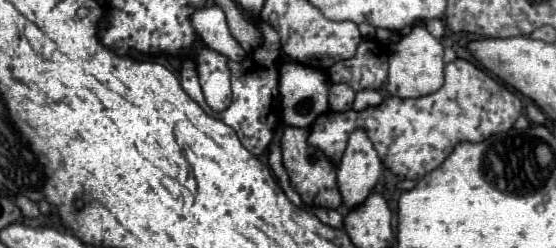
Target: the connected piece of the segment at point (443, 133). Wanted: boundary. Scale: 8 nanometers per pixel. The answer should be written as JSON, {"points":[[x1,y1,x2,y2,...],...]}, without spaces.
{"points":[[455,59,445,65,445,83,439,91,419,99,385,97,381,105,367,107,363,111,327,111,319,121,315,121,315,125,311,125,307,141,317,149,323,149,323,153,339,165,349,135,361,127,373,141,383,165,395,175,415,181,417,175,423,177,437,169,459,141,479,143,495,133,511,129,521,111,521,99,505,85,467,59]]}

